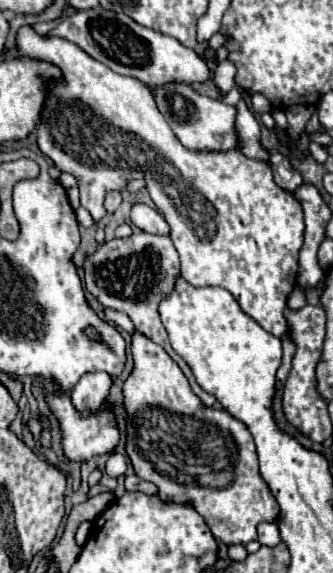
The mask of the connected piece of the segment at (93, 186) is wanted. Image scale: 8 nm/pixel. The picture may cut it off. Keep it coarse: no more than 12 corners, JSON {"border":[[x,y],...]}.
{"border":[[30,26],[62,70],[38,148],[98,222],[144,178],[196,288],[282,336],[304,214],[264,160],[192,152],[146,84]]}

